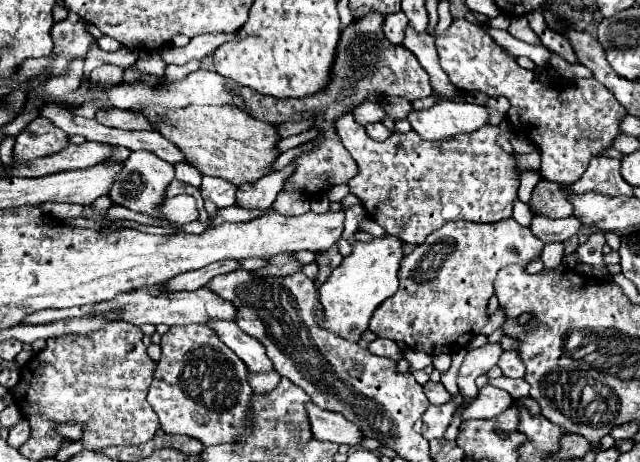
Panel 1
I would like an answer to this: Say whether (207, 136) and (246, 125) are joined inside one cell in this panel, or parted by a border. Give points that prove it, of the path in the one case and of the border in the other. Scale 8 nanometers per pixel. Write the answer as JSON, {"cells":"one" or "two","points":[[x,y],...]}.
{"cells":"one","points":[[213,134]]}

